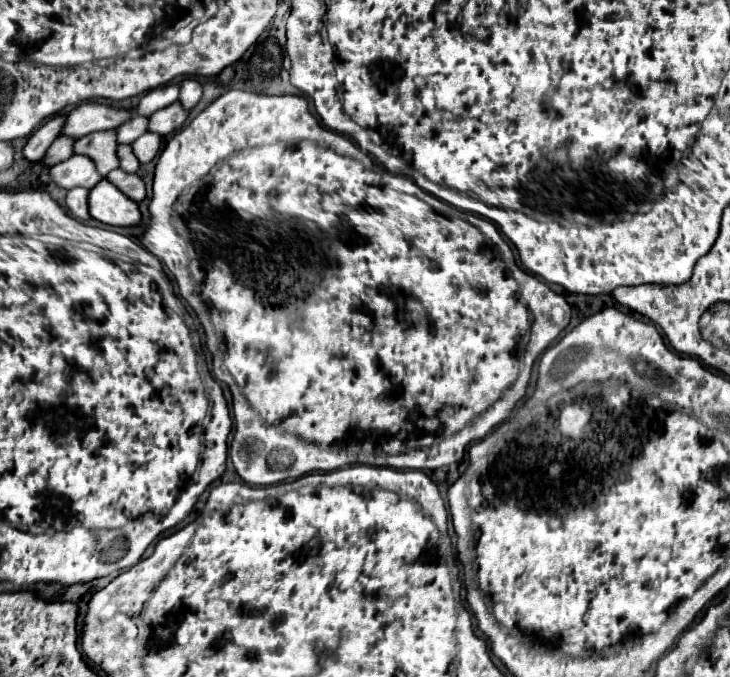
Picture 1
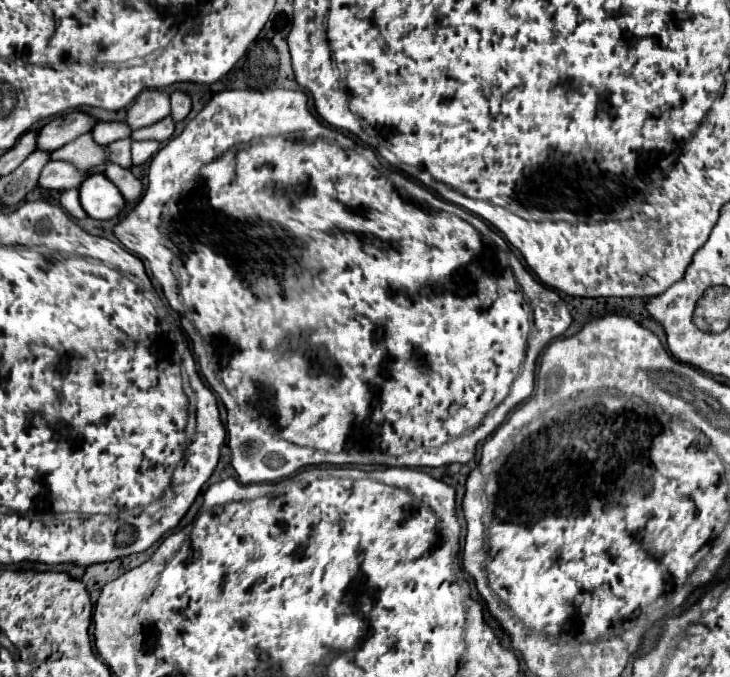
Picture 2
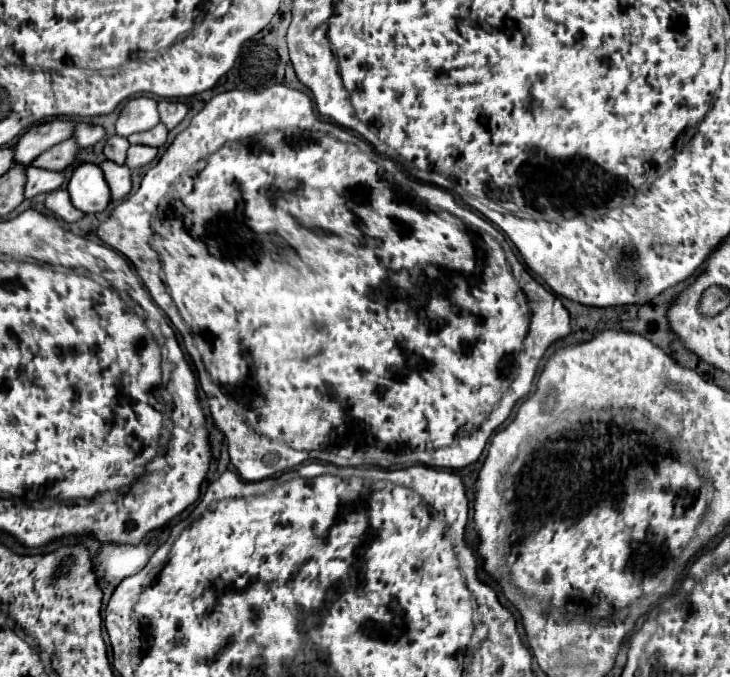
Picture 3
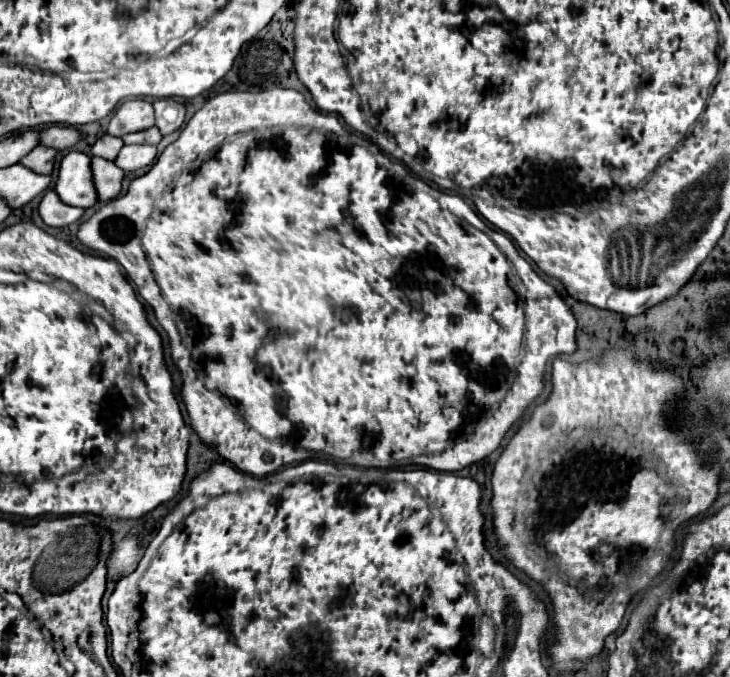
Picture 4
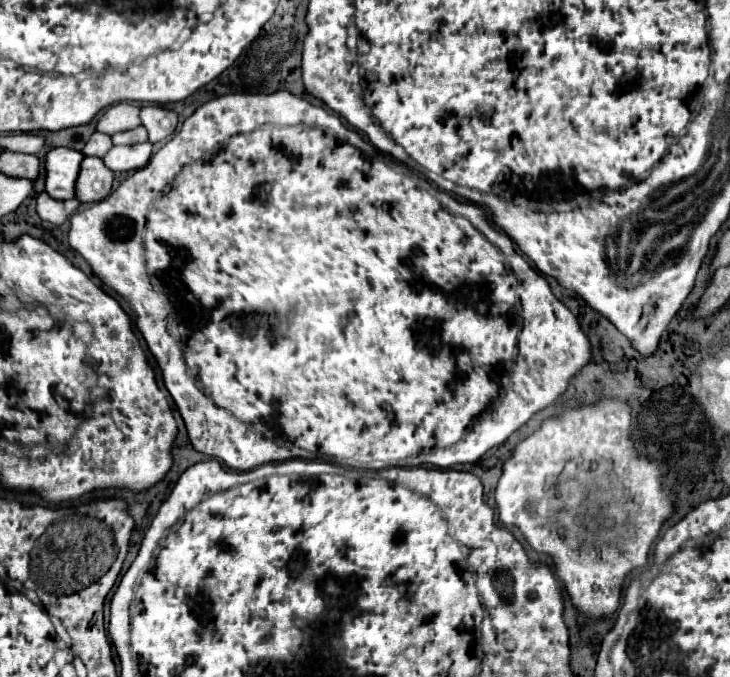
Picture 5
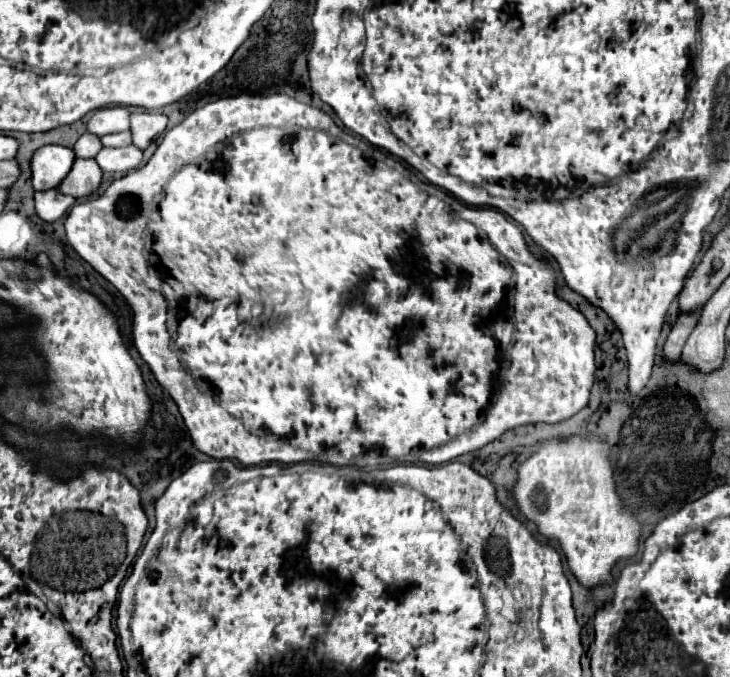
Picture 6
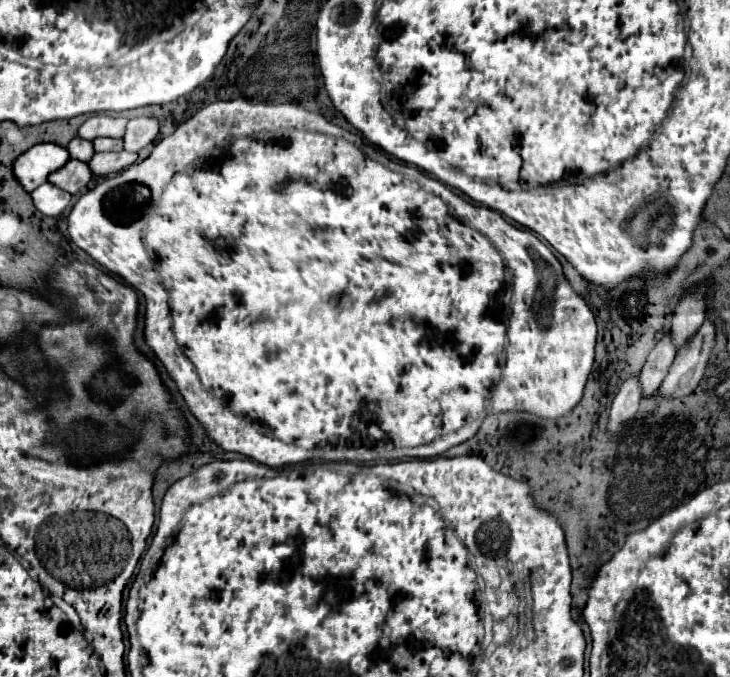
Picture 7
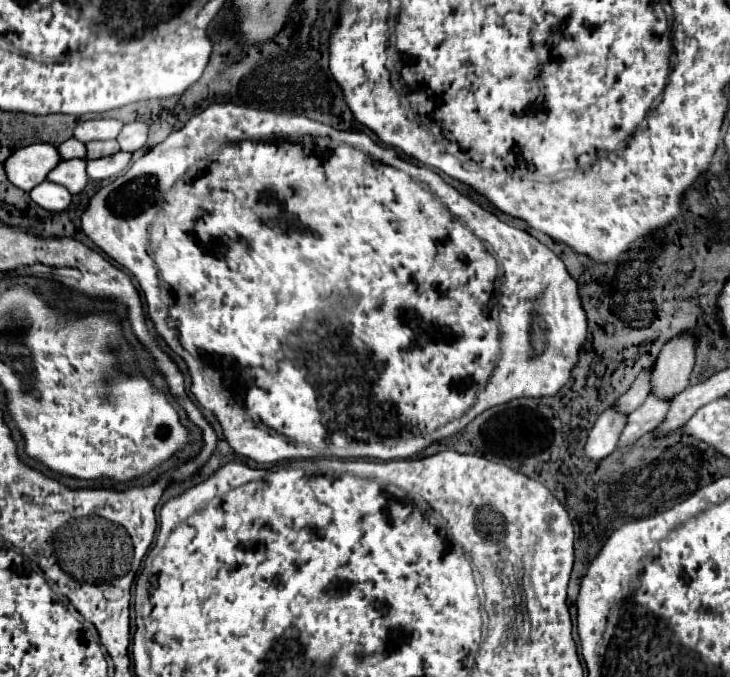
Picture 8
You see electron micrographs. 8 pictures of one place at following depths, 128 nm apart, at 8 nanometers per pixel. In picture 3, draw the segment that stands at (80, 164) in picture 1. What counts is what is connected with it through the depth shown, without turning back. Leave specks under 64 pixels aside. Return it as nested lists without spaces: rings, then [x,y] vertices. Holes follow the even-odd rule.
[[[28,166],[26,170],[28,174],[28,182],[26,182],[26,198],[34,198],[36,194],[44,194],[44,192],[54,192],[58,188],[62,188],[64,184],[64,172],[54,172],[54,170],[44,170],[44,168],[36,168],[36,166]]]

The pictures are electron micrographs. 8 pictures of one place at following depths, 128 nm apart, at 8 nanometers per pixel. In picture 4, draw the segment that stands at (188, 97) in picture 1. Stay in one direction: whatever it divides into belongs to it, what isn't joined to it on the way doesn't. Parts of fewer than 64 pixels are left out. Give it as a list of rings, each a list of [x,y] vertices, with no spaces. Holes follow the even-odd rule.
[[[170,98],[156,100],[154,110],[156,110],[156,126],[160,128],[162,134],[170,134],[184,124],[186,108],[184,108],[184,104],[180,104],[176,100],[170,100]]]

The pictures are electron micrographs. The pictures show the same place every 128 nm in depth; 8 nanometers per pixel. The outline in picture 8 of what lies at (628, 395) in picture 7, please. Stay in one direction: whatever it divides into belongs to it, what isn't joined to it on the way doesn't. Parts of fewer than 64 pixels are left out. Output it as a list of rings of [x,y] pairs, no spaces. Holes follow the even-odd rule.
[[[612,404],[596,424],[592,426],[586,442],[586,456],[590,460],[602,460],[616,448],[616,440],[620,438],[620,430],[624,430],[624,422],[628,414],[616,414],[616,404]]]

